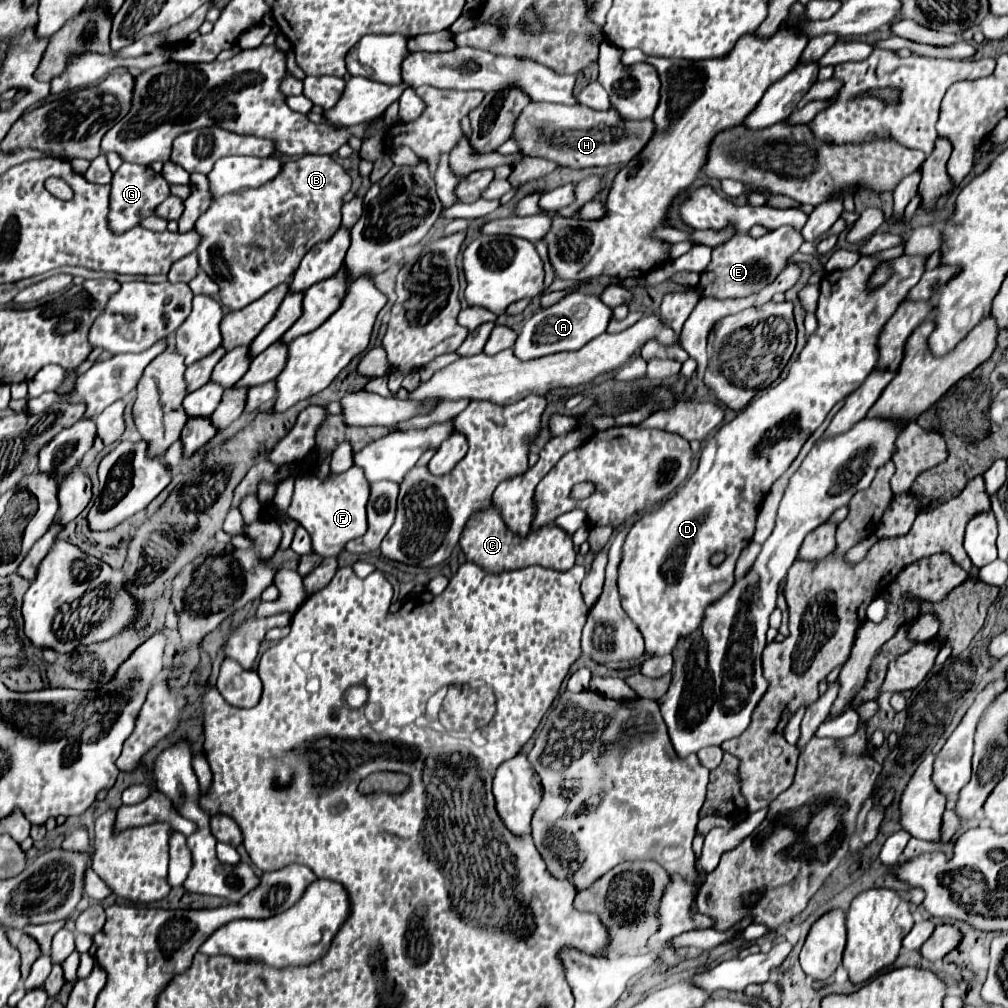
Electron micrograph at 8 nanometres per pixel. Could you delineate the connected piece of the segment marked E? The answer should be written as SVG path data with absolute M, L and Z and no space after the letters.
M777 228L761 238L751 238L749 234L735 234L729 242L713 248L713 260L705 272L701 272L701 282L695 288L699 296L713 298L743 298L759 292L763 286L773 282L777 274L787 266L787 258L799 250L803 244L801 230Z

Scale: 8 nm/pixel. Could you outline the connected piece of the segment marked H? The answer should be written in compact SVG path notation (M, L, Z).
M531 102L517 118L513 138L527 156L541 156L569 168L627 164L653 136L653 118L621 120L615 108L597 112L585 106L559 106Z

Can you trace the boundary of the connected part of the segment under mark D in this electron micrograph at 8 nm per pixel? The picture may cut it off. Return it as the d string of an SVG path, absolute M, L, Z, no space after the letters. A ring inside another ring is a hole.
M929 254L919 256L899 256L893 260L879 260L873 256L861 256L853 268L827 272L821 280L821 296L817 306L817 330L809 336L805 348L801 350L797 362L793 362L787 378L779 382L775 388L765 392L761 398L753 400L743 412L739 412L731 422L723 424L713 438L701 448L699 466L687 478L687 482L677 490L677 494L659 508L643 514L635 526L631 528L625 546L623 560L619 568L619 594L623 602L623 610L637 624L645 638L645 650L663 656L669 654L679 638L697 630L703 620L703 608L723 596L733 584L733 570L739 552L751 542L755 532L755 520L759 508L773 486L773 482L791 466L797 458L801 446L807 438L823 424L829 410L843 398L847 398L853 390L857 390L865 378L873 372L879 360L877 340L885 326L885 322L895 314L897 306L909 290L919 282L925 272ZM889 264L891 276L877 292L869 292L865 288L869 276L881 266ZM715 552L725 552L727 558L721 566L711 566L709 558Z

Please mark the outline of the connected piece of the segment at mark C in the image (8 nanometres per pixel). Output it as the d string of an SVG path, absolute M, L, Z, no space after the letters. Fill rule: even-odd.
M493 504L487 510L475 512L473 518L469 518L469 524L465 524L465 532L461 534L459 546L463 548L469 562L479 564L487 572L501 572L501 570L519 570L527 568L531 564L539 564L543 568L567 572L575 564L575 550L571 536L561 530L555 524L545 524L545 528L529 530L525 538L517 538L505 528L505 522L501 520L501 512L493 508Z

